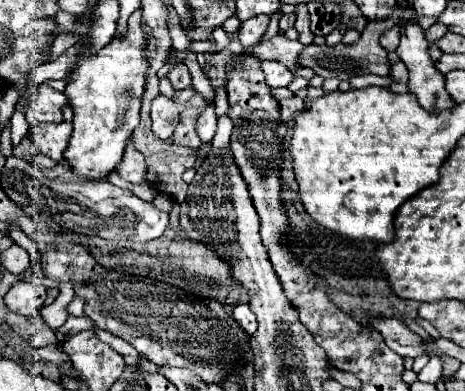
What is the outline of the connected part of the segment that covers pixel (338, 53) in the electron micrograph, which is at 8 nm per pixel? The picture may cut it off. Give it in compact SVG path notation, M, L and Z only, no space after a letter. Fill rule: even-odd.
M368 24L366 30L362 32L360 40L354 44L336 44L336 46L316 46L310 44L306 46L300 56L298 56L298 64L312 68L314 74L322 76L322 78L338 78L338 80L350 80L352 76L362 76L362 74L378 74L378 76L388 76L390 74L390 60L386 50L378 44L380 34L384 32L382 24Z

